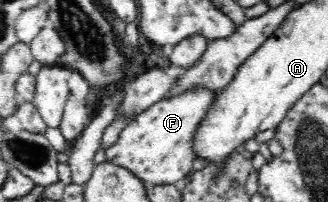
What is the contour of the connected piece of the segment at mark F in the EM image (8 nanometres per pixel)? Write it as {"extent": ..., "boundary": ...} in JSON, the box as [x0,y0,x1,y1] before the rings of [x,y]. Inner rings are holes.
{"extent":[106,85,222,186],"boundary":[[[197,85],[183,90],[171,98],[163,98],[134,118],[134,122],[121,133],[118,142],[106,151],[107,161],[127,167],[148,186],[175,184],[193,169],[196,152],[197,129],[214,108],[222,90]]]}

